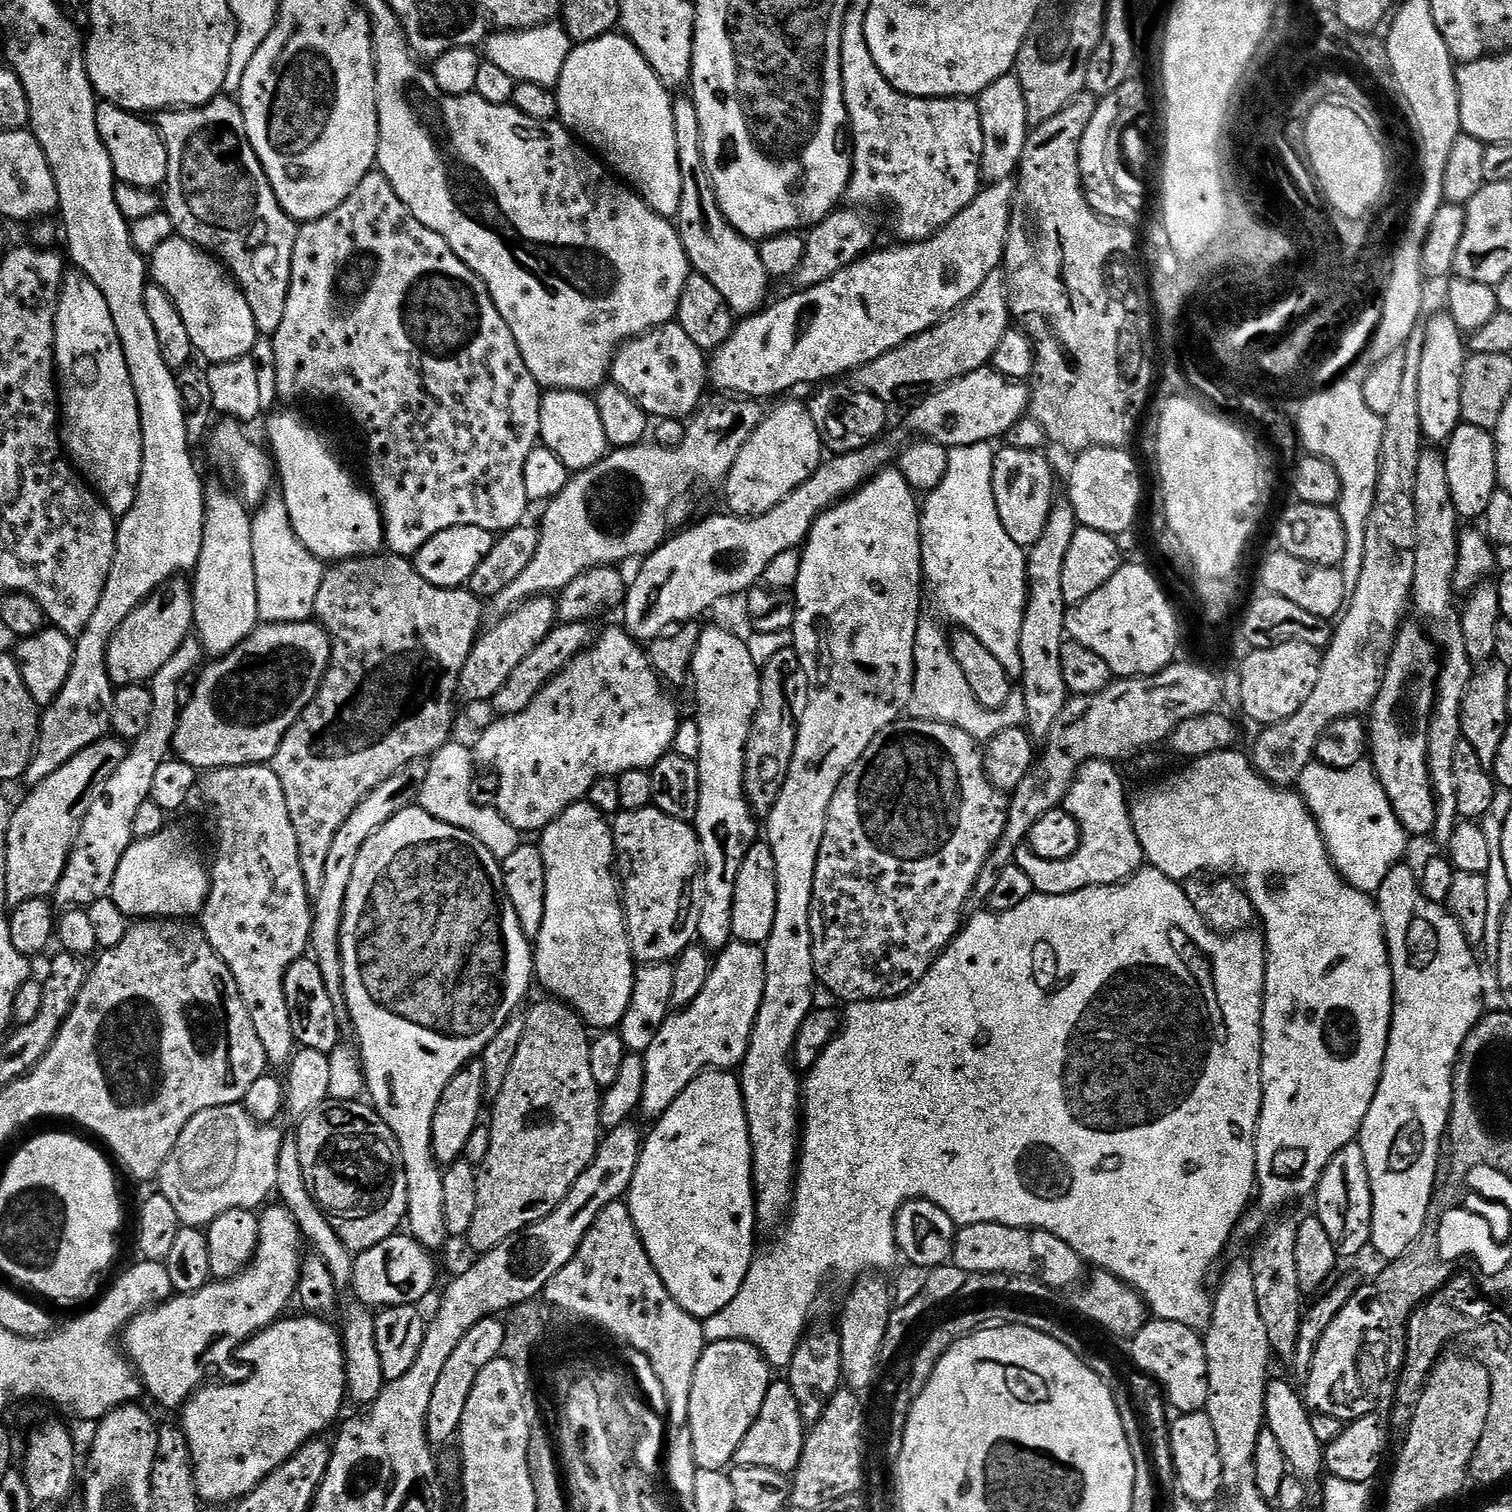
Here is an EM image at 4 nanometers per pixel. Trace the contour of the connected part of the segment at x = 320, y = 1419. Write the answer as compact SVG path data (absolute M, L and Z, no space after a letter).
M299 1314L293 1320L289 1318L281 1318L269 1328L263 1328L256 1335L251 1336L244 1345L241 1346L238 1353L238 1360L244 1364L249 1364L250 1367L256 1368L241 1384L212 1384L213 1382L205 1383L203 1386L193 1392L190 1399L186 1401L182 1411L179 1413L178 1420L182 1425L186 1434L186 1442L188 1449L192 1455L192 1476L196 1479L196 1494L201 1501L209 1500L212 1504L228 1504L239 1502L254 1491L262 1482L262 1478L266 1478L274 1470L278 1470L278 1466L282 1466L282 1462L286 1462L286 1458L290 1458L299 1450L300 1447L308 1440L315 1440L324 1431L335 1425L341 1419L340 1407L346 1404L346 1374L344 1373L344 1345L342 1336L339 1331L336 1332L328 1325L327 1319L310 1316L307 1314Z

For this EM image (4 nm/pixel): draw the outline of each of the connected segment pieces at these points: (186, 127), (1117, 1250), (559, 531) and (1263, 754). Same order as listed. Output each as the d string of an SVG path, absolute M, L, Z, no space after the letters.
M217 98L200 108L177 108L155 113L154 123L160 129L160 137L164 139L166 154L168 155L168 179L162 188L162 208L167 212L170 222L174 222L176 235L197 244L199 248L216 257L229 272L233 280L239 284L244 292L246 302L250 302L250 314L254 314L254 326L261 337L271 338L276 335L278 326L282 326L282 314L286 314L286 298L290 290L290 274L292 273L292 259L294 258L294 242L298 231L297 221L291 220L282 210L274 190L264 173L264 167L250 146L250 138L246 134L246 126L242 118L239 103L232 98Z
M1144 866L1144 867L1142 867L1142 868L1140 868L1140 870L1139 870L1139 871L1136 871L1136 872L1135 872L1135 873L1133 873L1133 875L1132 875L1132 876L1131 876L1131 877L1129 877L1129 878L1128 878L1128 879L1126 879L1126 880L1123 880L1123 881L1121 881L1121 882L1120 882L1120 883L1118 883L1118 884L1112 884L1112 885L1094 885L1094 886L1092 886L1092 887L1091 887L1091 888L1086 888L1086 889L1082 889L1082 890L1078 890L1078 891L1077 891L1077 892L1075 892L1075 893L1074 893L1074 894L1066 894L1066 895L1065 895L1065 896L1041 896L1041 895L1039 895L1039 894L1034 894L1034 895L1032 895L1032 896L1031 896L1031 897L1030 897L1030 898L1026 898L1026 902L1022 902L1022 906L1017 906L1017 907L1016 907L1016 908L1015 908L1015 910L1006 910L1006 911L1005 911L1005 912L989 912L989 911L987 911L987 910L984 910L984 911L981 911L981 912L982 912L982 914L981 914L981 916L976 916L976 917L974 917L974 918L973 918L973 920L972 920L972 921L970 921L970 922L969 922L969 924L968 924L968 921L967 921L967 923L965 923L965 924L964 924L964 925L963 925L963 927L961 927L961 929L960 929L960 931L959 931L959 932L957 932L957 933L956 933L956 938L955 938L955 940L953 940L953 941L952 941L952 943L951 943L951 944L949 944L949 945L948 945L948 947L947 947L947 948L945 948L945 950L944 950L944 953L943 953L943 954L941 954L941 955L940 955L940 956L939 956L939 957L938 957L938 959L937 959L937 960L936 960L936 961L935 961L935 962L934 962L934 963L932 963L932 965L931 965L931 966L930 966L930 970L929 970L929 971L928 971L928 972L927 972L927 974L926 974L926 975L925 975L925 976L924 976L924 977L922 977L922 978L921 978L921 980L920 980L920 981L919 981L919 982L918 982L918 983L917 983L917 984L916 984L916 985L915 985L915 986L914 986L914 987L913 987L913 988L912 988L912 989L910 989L910 991L909 991L909 992L907 992L907 993L906 993L906 994L902 994L902 995L901 995L901 996L895 996L895 997L894 997L894 998L890 998L890 999L889 999L889 1000L882 1000L882 999L879 999L879 1000L859 1000L859 1002L858 1002L858 1003L857 1003L857 1004L848 1004L848 1005L847 1005L847 1007L845 1007L845 1009L846 1009L846 1010L845 1010L845 1012L842 1012L842 1027L841 1027L841 1029L840 1029L840 1031L839 1031L839 1032L837 1032L837 1034L836 1034L836 1037L835 1037L835 1038L833 1038L833 1039L832 1039L832 1041L830 1041L830 1042L829 1042L829 1044L827 1044L827 1045L826 1045L826 1046L825 1046L825 1047L824 1047L824 1050L823 1050L823 1052L821 1052L821 1053L820 1053L820 1057L819 1057L819 1058L818 1058L818 1062L817 1062L817 1063L816 1063L816 1065L815 1065L815 1066L813 1066L813 1068L809 1068L809 1069L807 1069L807 1072L806 1072L806 1075L805 1075L805 1076L804 1076L804 1077L803 1077L803 1080L802 1080L802 1139L801 1139L801 1142L800 1142L800 1158L799 1158L799 1161L798 1161L798 1167L797 1167L797 1170L796 1170L796 1183L795 1183L795 1185L794 1185L794 1191L793 1191L793 1193L792 1193L792 1206L791 1206L791 1209L790 1209L790 1215L789 1215L789 1216L788 1216L788 1217L787 1217L787 1220L786 1220L786 1223L785 1223L785 1224L784 1224L784 1225L783 1225L783 1228L784 1228L784 1227L785 1227L785 1228L784 1228L784 1233L782 1233L782 1234L781 1234L781 1236L780 1236L780 1237L778 1237L778 1238L777 1238L777 1240L776 1240L776 1241L774 1241L774 1242L773 1242L773 1244L772 1244L772 1245L770 1245L770 1246L769 1246L769 1248L768 1248L768 1249L766 1249L766 1250L765 1250L765 1252L764 1252L764 1256L763 1256L763 1252L762 1252L762 1254L757 1254L757 1255L755 1255L755 1256L753 1256L753 1258L752 1258L752 1265L751 1265L751 1266L750 1266L750 1270L749 1270L749 1271L748 1271L748 1273L747 1273L747 1274L746 1274L746 1282L742 1282L742 1290L738 1290L738 1294L737 1294L737 1295L736 1295L736 1297L734 1297L734 1302L730 1302L730 1306L725 1306L725 1307L724 1307L724 1309L722 1309L722 1310L718 1310L718 1314L717 1314L717 1315L716 1315L716 1316L711 1316L711 1317L710 1317L710 1318L706 1318L706 1319L705 1319L705 1320L703 1320L703 1322L702 1322L702 1323L703 1323L703 1325L704 1325L704 1338L705 1338L705 1341L708 1341L708 1342L711 1342L711 1341L714 1341L714 1340L748 1340L748 1341L749 1341L749 1342L750 1342L750 1343L752 1343L752 1344L753 1344L753 1345L754 1345L754 1347L756 1347L756 1348L757 1348L757 1350L759 1350L759 1352L760 1352L760 1353L761 1353L761 1354L762 1354L762 1355L763 1355L763 1356L764 1356L764 1359L765 1359L765 1360L767 1360L767 1361L768 1361L768 1363L769 1363L769 1365L771 1365L771 1367L772 1367L772 1368L773 1368L773 1369L776 1369L776 1370L779 1370L779 1368L780 1368L780 1370L784 1370L784 1369L787 1369L787 1367L788 1367L788 1363L789 1363L789 1362L790 1362L790 1361L791 1361L791 1360L792 1360L792 1359L793 1359L793 1358L794 1358L794 1350L795 1350L795 1349L796 1349L796 1348L797 1348L797 1346L799 1346L799 1345L800 1345L800 1339L801 1339L801 1338L803 1338L803 1336L804 1336L804 1334L805 1334L805 1331L806 1331L806 1329L807 1329L807 1328L808 1328L808 1327L809 1327L809 1324L810 1324L810 1321L808 1321L808 1315L810 1315L810 1314L811 1314L811 1312L812 1312L812 1307L814 1307L814 1306L815 1306L815 1304L816 1304L816 1299L818 1299L818 1298L819 1298L819 1296L820 1296L820 1291L822 1291L822 1290L823 1290L823 1288L824 1288L824 1283L826 1283L826 1282L827 1282L827 1280L828 1280L828 1279L830 1279L830 1278L831 1278L831 1276L841 1276L841 1278L842 1278L842 1279L844 1279L844 1280L848 1280L848 1281L847 1281L847 1282L852 1282L852 1281L855 1281L855 1280L856 1280L856 1279L857 1279L857 1277L859 1277L859 1276L860 1276L860 1275L861 1275L861 1274L880 1274L880 1273L883 1273L883 1272L884 1272L884 1271L885 1271L885 1270L884 1270L884 1269L883 1269L883 1268L888 1268L888 1267L890 1267L890 1266L891 1266L891 1264L892 1264L892 1263L894 1263L894 1262L895 1262L895 1260L898 1260L898 1249L897 1249L897 1246L896 1246L896 1215L897 1215L897 1214L898 1214L898 1210L899 1210L899 1209L900 1209L900 1207L902 1207L902 1205L903 1205L903 1204L904 1204L904 1203L905 1203L905 1202L906 1202L906 1201L908 1201L908 1200L929 1200L929 1201L930 1201L930 1202L934 1202L934 1206L938 1206L938 1207L939 1207L939 1208L941 1208L941 1209L942 1209L942 1210L946 1210L946 1214L947 1214L947 1215L948 1215L948 1216L949 1216L949 1218L951 1218L951 1220L952 1220L952 1221L953 1221L953 1222L955 1222L955 1224L956 1224L956 1225L957 1225L957 1226L963 1226L963 1225L965 1225L965 1224L977 1224L977 1223L978 1223L978 1222L994 1222L994 1223L995 1223L995 1224L1005 1224L1005 1225L1006 1225L1006 1226L1014 1226L1014 1227L1015 1227L1015 1228L1041 1228L1041 1229L1042 1229L1042 1230L1046 1230L1046 1231L1047 1231L1047 1232L1049 1232L1049 1233L1050 1233L1050 1234L1054 1234L1054 1235L1055 1235L1055 1236L1057 1236L1057 1237L1058 1237L1058 1238L1062 1238L1062 1242L1066 1242L1066 1243L1067 1243L1067 1244L1068 1244L1068 1245L1069 1245L1069 1246L1070 1246L1070 1250L1074 1250L1074 1251L1075 1251L1075 1252L1076 1252L1076 1253L1078 1253L1078 1255L1080 1255L1080 1259L1081 1259L1081 1260L1083 1260L1083 1261L1085 1261L1085 1262L1087 1262L1087 1263L1088 1263L1088 1264L1089 1264L1089 1265L1091 1265L1091 1267L1092 1267L1092 1268L1093 1268L1093 1269L1096 1269L1096 1270L1099 1270L1099 1271L1101 1271L1101 1272L1109 1272L1109 1273L1110 1273L1110 1274L1114 1274L1114 1275L1115 1275L1115 1276L1116 1276L1116 1277L1118 1277L1118 1278L1119 1278L1119 1279L1120 1279L1120 1280L1121 1280L1121 1281L1122 1281L1122 1282L1126 1282L1126 1283L1127 1283L1127 1284L1129 1284L1129 1285L1130 1285L1130 1287L1132 1287L1132 1289L1134 1289L1134 1291L1136 1291L1136 1292L1137 1292L1137 1293L1138 1293L1138 1294L1139 1294L1139 1295L1140 1295L1140 1296L1141 1296L1141 1298L1143 1298L1143 1300L1144 1300L1144 1302L1145 1302L1145 1304L1147 1304L1147 1306L1148 1306L1148 1311L1149 1311L1149 1313L1151 1313L1151 1315L1152 1315L1152 1316L1153 1316L1153 1317L1155 1317L1155 1319L1158 1319L1158 1320L1169 1320L1169 1321L1170 1321L1170 1322L1182 1322L1182 1326L1190 1326L1190 1327L1191 1327L1191 1328L1194 1328L1194 1329L1197 1329L1197 1330L1204 1330L1204 1329L1207 1329L1207 1327L1208 1327L1208 1323L1209 1323L1209 1322L1210 1322L1210 1318L1211 1318L1211 1317L1212 1317L1212 1296L1211 1296L1211 1295L1210 1295L1210 1288L1207 1288L1207 1284L1208 1284L1208 1275L1210 1275L1210 1274L1211 1274L1211 1272L1212 1272L1212 1263L1214 1263L1214 1262L1215 1262L1215 1260L1216 1260L1216 1259L1218 1259L1218 1258L1219 1258L1219 1256L1220 1256L1220 1255L1222 1255L1222 1254L1223 1254L1223 1252L1224 1252L1224 1247L1226 1247L1226 1246L1227 1246L1227 1244L1228 1244L1228 1239L1230 1239L1230 1238L1231 1238L1231 1236L1232 1236L1232 1231L1233 1231L1233 1232L1234 1232L1234 1233L1235 1233L1235 1232L1236 1232L1236 1231L1237 1231L1237 1228L1238 1228L1238 1225L1239 1225L1239 1223L1240 1223L1240 1221L1241 1221L1241 1219L1242 1219L1242 1217L1243 1217L1243 1216L1244 1216L1244 1215L1245 1215L1245 1213L1247 1213L1247 1212L1248 1212L1248 1211L1249 1211L1249 1208L1248 1208L1248 1203L1250 1203L1250 1202L1251 1202L1251 1200L1252 1200L1252 1203L1253 1203L1253 1200L1254 1200L1254 1193L1255 1193L1255 1192L1256 1192L1256 1191L1257 1191L1257 1188L1258 1188L1258 1185L1257 1185L1257 1183L1256 1183L1256 1127L1258 1127L1258 1126L1259 1126L1259 1124L1260 1124L1260 1107L1261 1107L1261 1106L1262 1106L1262 1098L1263 1098L1263 1097L1264 1097L1264 1091L1263 1091L1263 1090L1262 1090L1262 1082L1261 1082L1261 1081L1260 1081L1260 1075L1261 1075L1261 1074L1262 1074L1262 1050L1261 1050L1261 1049L1260 1049L1260 1047L1261 1047L1261 1046L1262 1046L1262 1014L1263 1014L1263 1013L1264 1013L1264 975L1265 975L1265 974L1266 974L1266 952L1265 952L1265 950L1264 950L1264 938L1263 938L1263 935L1261 935L1261 933L1260 933L1260 932L1259 932L1259 931L1256 931L1256 932L1252 932L1252 931L1253 931L1253 930L1245 930L1245 931L1242 931L1242 932L1234 932L1234 933L1231 933L1231 934L1225 934L1225 933L1223 933L1223 932L1215 932L1215 930L1213 930L1213 929L1212 929L1212 928L1211 928L1211 927L1210 927L1210 925L1208 925L1208 924L1207 924L1207 922L1205 922L1205 921L1204 921L1204 919L1203 919L1203 918L1202 918L1202 914L1198 914L1198 910L1194 910L1194 906L1193 906L1193 905L1192 905L1192 903L1191 903L1191 902L1190 902L1190 898L1186 898L1186 894L1185 894L1185 893L1184 893L1184 890L1183 890L1183 887L1181 887L1181 885L1180 885L1180 884L1179 884L1179 883L1177 883L1177 881L1174 881L1174 880L1171 880L1171 879L1170 879L1170 877L1168 877L1168 876L1167 876L1167 875L1166 875L1166 874L1162 874L1162 870L1158 870L1158 869L1157 869L1157 868L1153 868L1153 867L1151 867L1151 866Z
M724 394L716 399L720 400L709 399L687 421L686 438L682 438L682 446L659 448L654 442L645 442L629 448L617 448L609 451L594 466L569 475L566 490L562 490L558 498L547 501L545 508L548 509L538 521L540 545L530 566L526 566L526 570L522 570L522 574L518 574L518 578L514 578L514 582L502 590L502 594L494 594L494 598L487 601L487 615L499 618L510 614L519 604L533 600L535 596L559 594L583 572L604 565L620 566L623 560L632 560L635 556L646 557L669 539L670 534L681 527L680 520L688 516L692 504L692 488L700 488L703 484L723 485L742 446L746 446L750 434L758 430L766 415L766 408L756 398Z
M1417 330L1410 334L1410 338L1404 343L1404 353L1406 354L1406 371L1402 378L1402 391L1398 397L1398 403L1390 410L1390 414L1384 417L1384 433L1382 434L1382 454L1380 455L1380 469L1378 470L1378 486L1376 487L1376 497L1374 498L1374 506L1370 510L1370 518L1366 522L1366 546L1362 554L1362 574L1358 574L1358 586L1350 594L1350 599L1347 601L1346 607L1339 617L1338 623L1335 625L1332 640L1328 647L1323 649L1322 659L1320 662L1320 673L1318 674L1318 682L1314 685L1314 690L1310 694L1310 698L1306 698L1306 702L1302 702L1302 707L1298 709L1298 714L1290 714L1290 718L1286 718L1277 724L1267 725L1263 729L1264 732L1256 740L1256 745L1250 751L1250 759L1257 772L1264 779L1269 780L1271 784L1277 786L1292 786L1299 781L1302 770L1306 770L1306 766L1313 763L1316 747L1318 746L1318 738L1322 738L1322 734L1326 730L1326 726L1330 726L1334 722L1338 722L1347 716L1363 717L1365 714L1371 713L1372 703L1376 701L1376 695L1380 689L1380 679L1384 676L1384 664L1388 660L1388 656L1392 652L1392 647L1396 641L1396 636L1400 633L1402 625L1405 623L1404 611L1409 611L1410 597L1412 595L1412 583L1414 582L1414 550L1416 549L1416 519L1414 518L1414 478L1418 474L1418 458L1420 453L1425 451L1426 441L1422 435L1422 421L1418 418L1418 369L1422 367L1422 346L1424 345L1424 333Z

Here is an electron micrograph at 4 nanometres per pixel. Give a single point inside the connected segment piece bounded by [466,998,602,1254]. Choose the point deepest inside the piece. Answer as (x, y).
(545, 1130)

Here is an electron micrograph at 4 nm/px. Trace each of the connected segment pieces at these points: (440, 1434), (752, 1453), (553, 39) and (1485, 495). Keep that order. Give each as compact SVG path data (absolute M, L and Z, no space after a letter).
M493 1318L478 1322L458 1342L458 1347L454 1349L454 1354L450 1354L446 1361L446 1367L438 1377L438 1382L434 1386L434 1395L430 1398L430 1410L426 1410L426 1430L428 1431L428 1443L433 1446L448 1444L457 1439L462 1414L466 1410L466 1401L470 1398L470 1390L474 1390L474 1382L478 1379L478 1374L482 1374L482 1369L490 1362L501 1359L506 1342L506 1330L504 1320Z
M773 1379L772 1385L766 1390L766 1402L762 1402L762 1410L758 1414L754 1426L750 1426L750 1430L746 1430L746 1438L742 1438L742 1446L738 1446L735 1463L741 1468L765 1468L783 1474L791 1474L795 1472L798 1462L802 1458L805 1435L806 1425L802 1416L798 1414L798 1401L794 1399L794 1390L790 1390L787 1379Z
M553 22L540 24L537 28L493 31L485 39L482 52L487 63L498 66L517 82L530 82L555 89L562 78L562 66L566 66L566 58L571 54L573 47L574 41L568 37L563 23Z
M1461 422L1442 452L1450 478L1450 498L1454 498L1457 517L1479 521L1490 498L1498 491L1496 483L1496 437L1487 428Z

